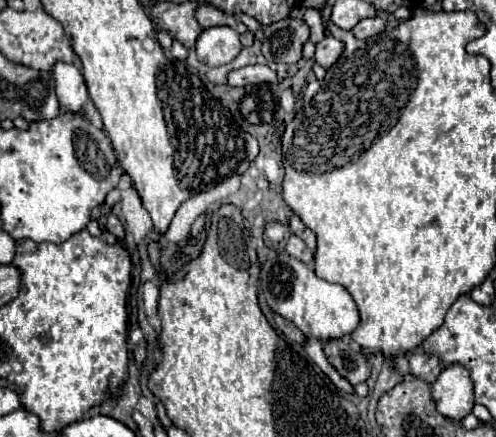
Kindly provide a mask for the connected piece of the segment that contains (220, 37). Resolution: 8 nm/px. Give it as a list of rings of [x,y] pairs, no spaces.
[[[215,26],[201,32],[197,44],[197,58],[207,66],[223,66],[241,52],[239,32],[229,26]]]

